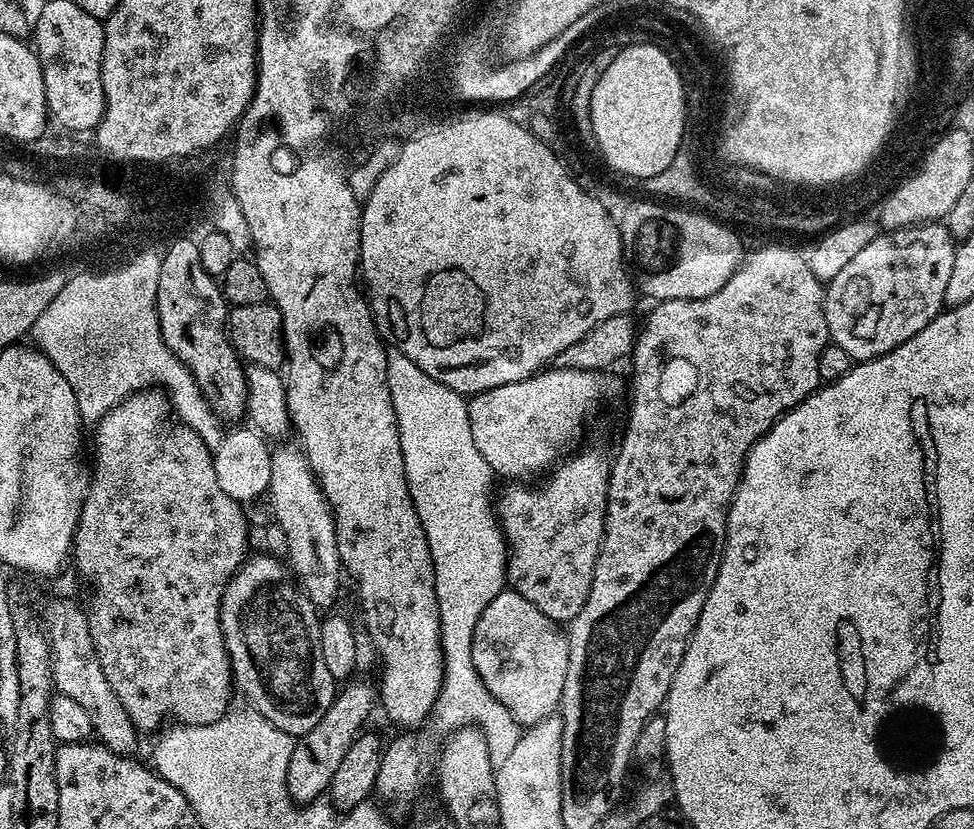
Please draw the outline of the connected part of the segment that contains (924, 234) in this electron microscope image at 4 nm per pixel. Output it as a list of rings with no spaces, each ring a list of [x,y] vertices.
[[[940,222],[914,224],[911,228],[881,231],[836,277],[827,281],[824,290],[824,317],[828,338],[841,347],[852,362],[873,360],[885,356],[902,342],[914,338],[935,316],[940,315],[950,266],[954,266],[956,244],[950,239],[947,227]]]

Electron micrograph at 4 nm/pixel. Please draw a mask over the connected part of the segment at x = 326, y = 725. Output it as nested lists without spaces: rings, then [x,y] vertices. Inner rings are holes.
[[[355,680],[345,683],[345,688],[343,685],[337,691],[334,702],[322,722],[318,722],[314,730],[305,732],[293,743],[288,767],[288,790],[297,805],[311,805],[312,801],[321,799],[329,791],[342,758],[365,727],[363,724],[368,720],[368,711],[374,706],[377,707],[377,689],[372,689],[364,680]],[[352,682],[353,684],[350,684]]]

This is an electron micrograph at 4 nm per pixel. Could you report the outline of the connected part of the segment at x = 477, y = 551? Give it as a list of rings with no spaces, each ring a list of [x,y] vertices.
[[[389,347],[383,355],[384,377],[392,395],[396,425],[400,428],[400,445],[410,498],[422,522],[422,530],[428,539],[436,571],[440,639],[444,641],[444,672],[452,672],[452,680],[461,681],[464,678],[464,669],[472,667],[472,639],[478,626],[478,618],[482,618],[482,612],[486,610],[488,603],[506,588],[506,580],[496,582],[496,556],[482,556],[482,508],[484,512],[494,510],[494,473],[486,458],[482,458],[478,446],[474,446],[465,397],[450,390],[442,382],[430,378],[430,374],[423,372],[396,348]]]

